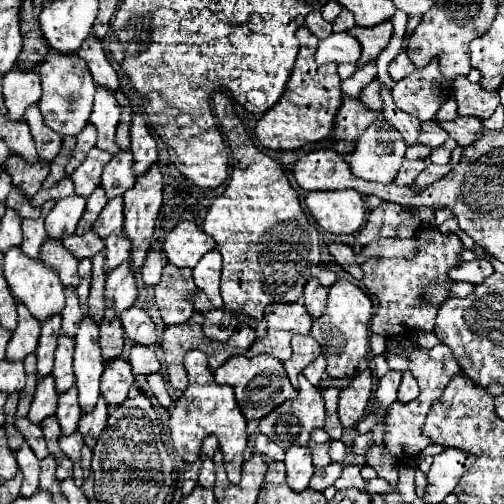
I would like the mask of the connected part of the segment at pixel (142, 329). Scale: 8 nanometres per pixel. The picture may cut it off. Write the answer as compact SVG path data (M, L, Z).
M129 307L127 311L119 313L119 319L123 323L125 335L133 343L139 343L139 345L155 345L157 343L157 327L145 309Z

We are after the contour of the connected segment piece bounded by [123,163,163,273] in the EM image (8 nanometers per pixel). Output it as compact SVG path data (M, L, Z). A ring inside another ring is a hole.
M153 163L153 167L145 175L139 175L135 187L131 187L131 191L125 191L123 199L125 233L133 241L131 265L137 273L151 247L155 219L163 203L163 173L159 169L159 163Z

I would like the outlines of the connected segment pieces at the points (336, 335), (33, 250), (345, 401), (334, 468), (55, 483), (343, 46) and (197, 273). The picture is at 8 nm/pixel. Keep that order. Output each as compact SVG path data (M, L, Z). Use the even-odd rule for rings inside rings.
M339 279L329 289L329 299L325 313L315 319L311 335L319 341L321 353L327 357L327 375L329 377L347 377L351 375L357 365L367 357L369 351L369 335L371 335L371 315L373 315L373 301L365 295L357 285L347 279Z
M23 219L23 243L21 249L23 253L37 257L39 255L39 247L41 243L47 239L47 231L45 231L45 223L43 219Z
M361 365L357 369L357 375L351 379L349 387L345 387L339 393L339 419L343 427L357 425L367 409L371 397L371 369L367 365Z
M333 461L333 463L329 463L327 467L315 471L315 475L311 477L309 487L315 489L315 491L323 491L323 489L327 489L329 485L333 485L335 479L339 479L341 471L343 471L343 463L335 463L335 461Z
M49 455L49 457L45 457L45 459L41 461L41 483L39 483L39 487L41 487L41 489L49 489L49 491L53 493L53 497L55 497L55 493L61 491L59 485L61 485L61 483L59 483L59 479L55 477L55 457Z
M333 33L327 39L319 41L319 49L315 53L315 61L319 65L325 63L357 63L361 55L359 41L349 33Z
M213 249L193 269L195 285L209 297L213 307L223 305L223 299L219 295L219 277L221 277L221 255L217 249Z

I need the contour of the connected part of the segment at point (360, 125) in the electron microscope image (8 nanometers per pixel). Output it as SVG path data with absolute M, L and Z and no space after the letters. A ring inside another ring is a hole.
M345 97L343 105L341 105L339 113L337 113L337 119L335 119L335 133L333 133L333 137L337 139L337 143L333 145L333 149L339 151L339 153L351 151L355 141L359 139L359 135L375 119L383 119L381 111L371 111L371 109L363 107L363 103L359 99Z

